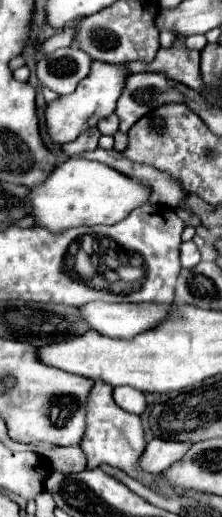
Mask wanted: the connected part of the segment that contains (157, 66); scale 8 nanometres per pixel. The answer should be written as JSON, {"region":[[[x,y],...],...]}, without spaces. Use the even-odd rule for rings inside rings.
{"region":[[[182,38],[174,42],[172,48],[160,48],[152,64],[144,62],[130,62],[126,64],[128,72],[162,72],[168,78],[186,84],[188,88],[196,92],[204,92],[206,84],[202,82],[200,72],[200,58],[196,50],[186,50],[182,44]]]}

